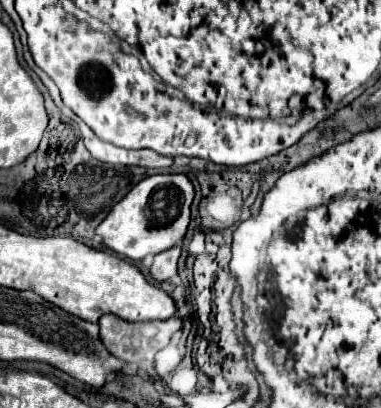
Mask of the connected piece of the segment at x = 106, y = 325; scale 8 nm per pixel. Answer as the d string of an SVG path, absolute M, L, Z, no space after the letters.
M103 314L97 324L99 324L99 330L101 330L101 342L103 342L103 346L105 346L115 358L121 358L123 362L133 362L133 364L137 364L137 366L139 366L141 370L145 370L151 378L153 378L153 374L155 374L155 370L153 370L155 354L157 354L161 348L165 348L165 346L169 344L171 334L181 328L181 320L179 320L179 318L151 320L151 322L125 322L125 320L117 318L115 314Z

